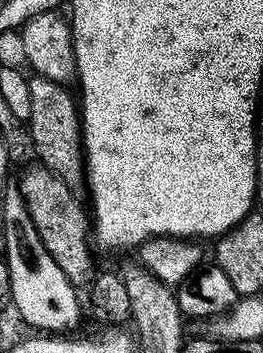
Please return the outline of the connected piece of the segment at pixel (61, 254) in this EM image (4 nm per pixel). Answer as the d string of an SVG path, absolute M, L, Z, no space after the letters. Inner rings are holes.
M30 165L25 168L26 171L20 180L20 188L27 201L29 213L31 213L32 222L36 227L36 231L40 235L44 247L48 249L48 254L60 265L61 272L68 281L75 285L89 284L92 276L95 274L94 255L90 252L92 248L92 225L88 220L88 211L82 208L82 203L77 199L75 188L70 187L64 181L60 181L60 177L56 177L56 173L52 173L48 168L41 165Z

